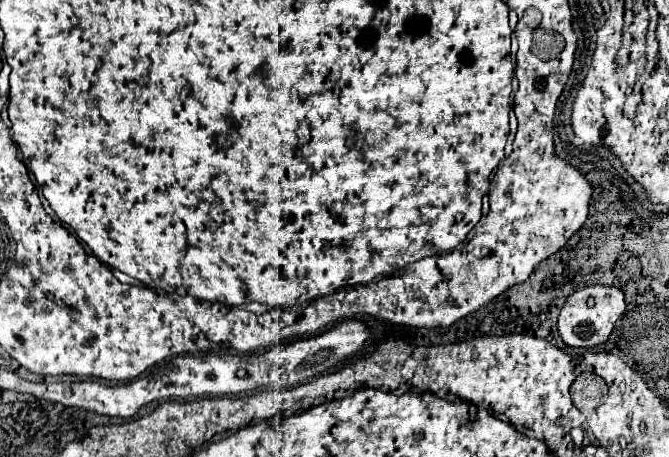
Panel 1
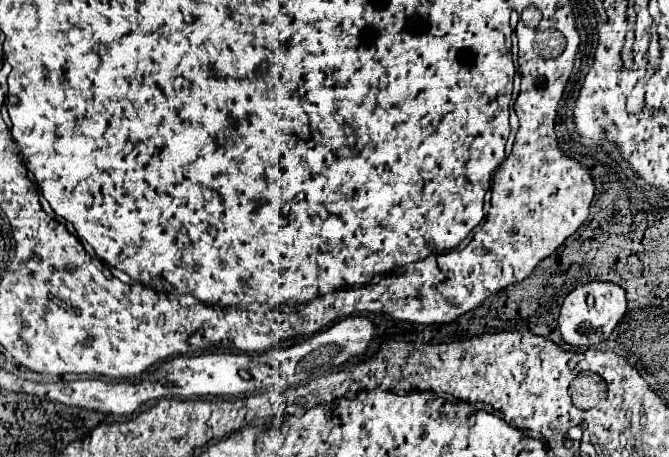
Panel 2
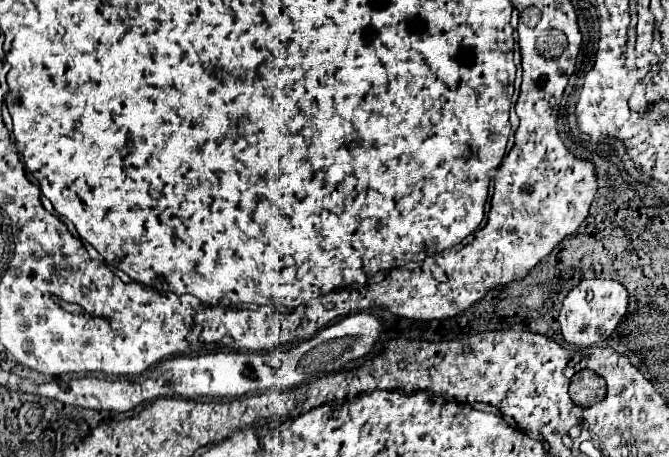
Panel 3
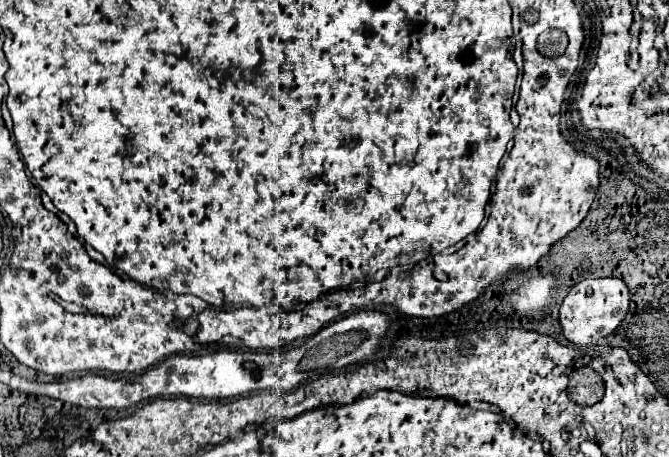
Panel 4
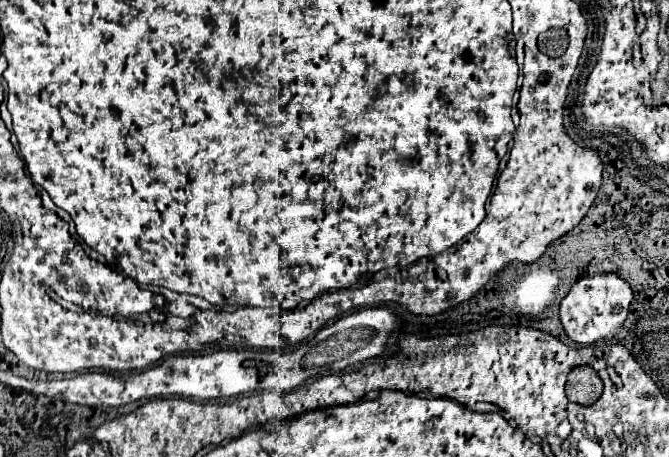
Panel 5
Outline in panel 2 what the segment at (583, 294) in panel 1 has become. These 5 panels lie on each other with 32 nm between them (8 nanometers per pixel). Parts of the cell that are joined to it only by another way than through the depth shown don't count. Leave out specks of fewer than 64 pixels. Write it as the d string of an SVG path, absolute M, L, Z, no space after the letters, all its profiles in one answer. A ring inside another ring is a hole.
M586 282L576 286L564 298L564 304L558 316L558 328L566 344L590 348L604 342L624 314L626 314L626 290L622 286L614 282Z

